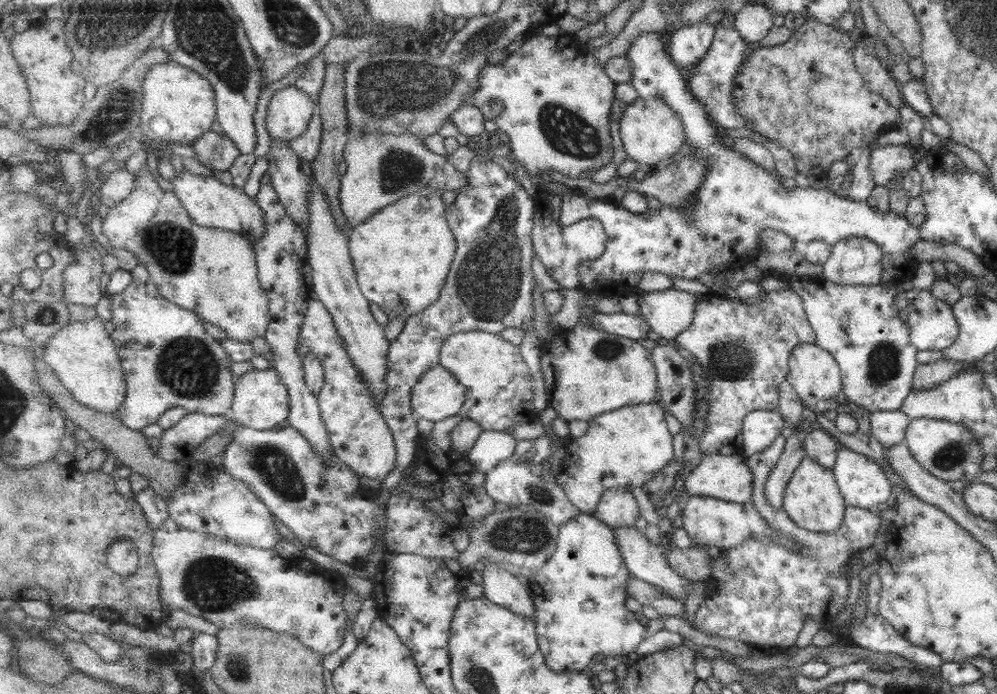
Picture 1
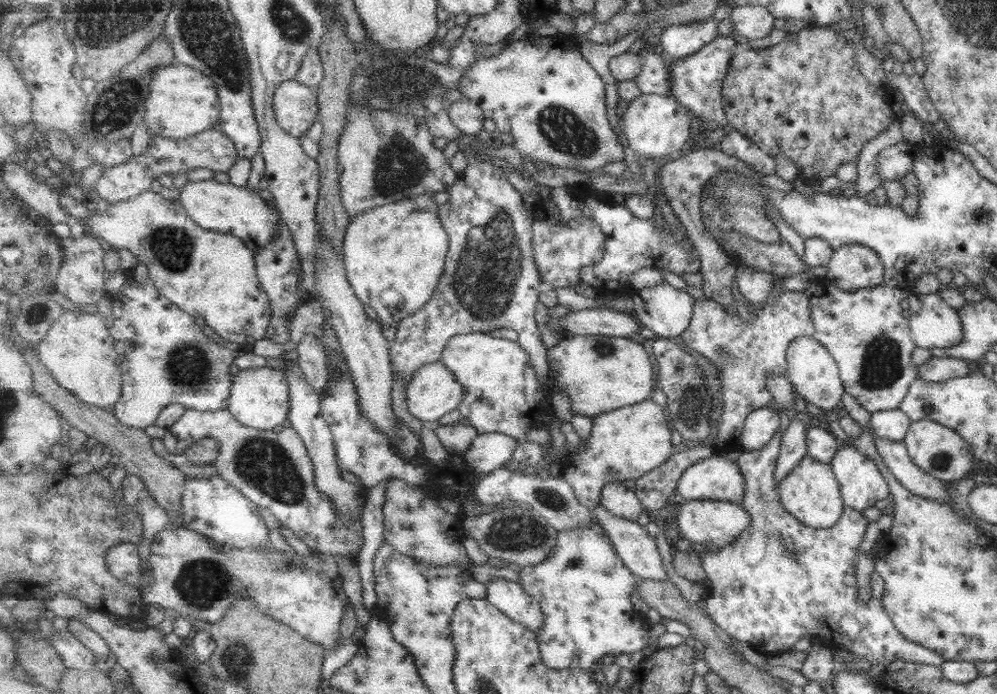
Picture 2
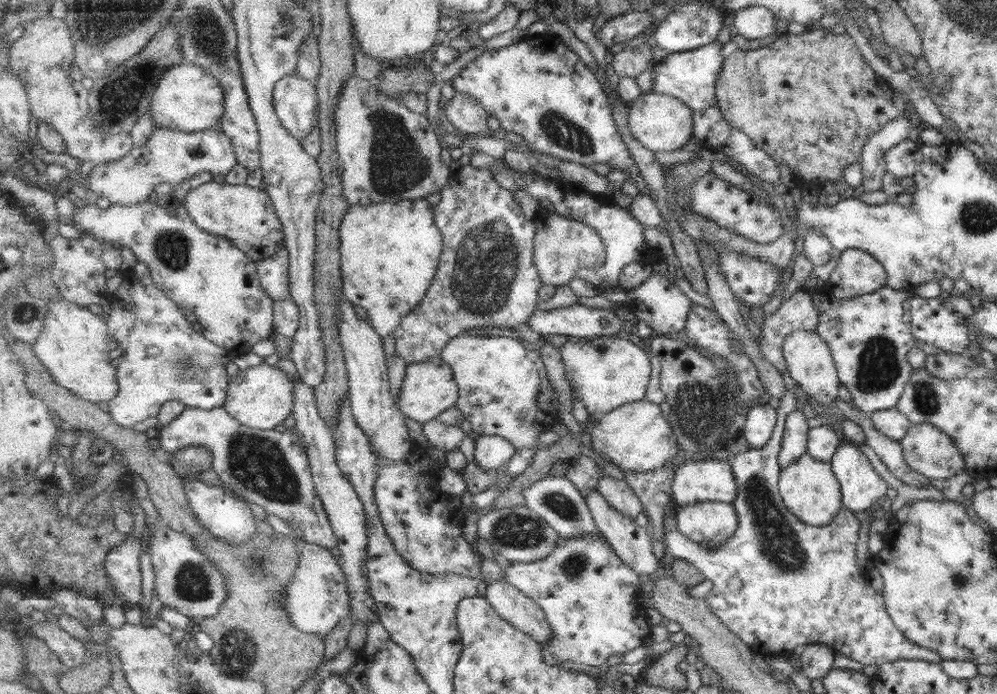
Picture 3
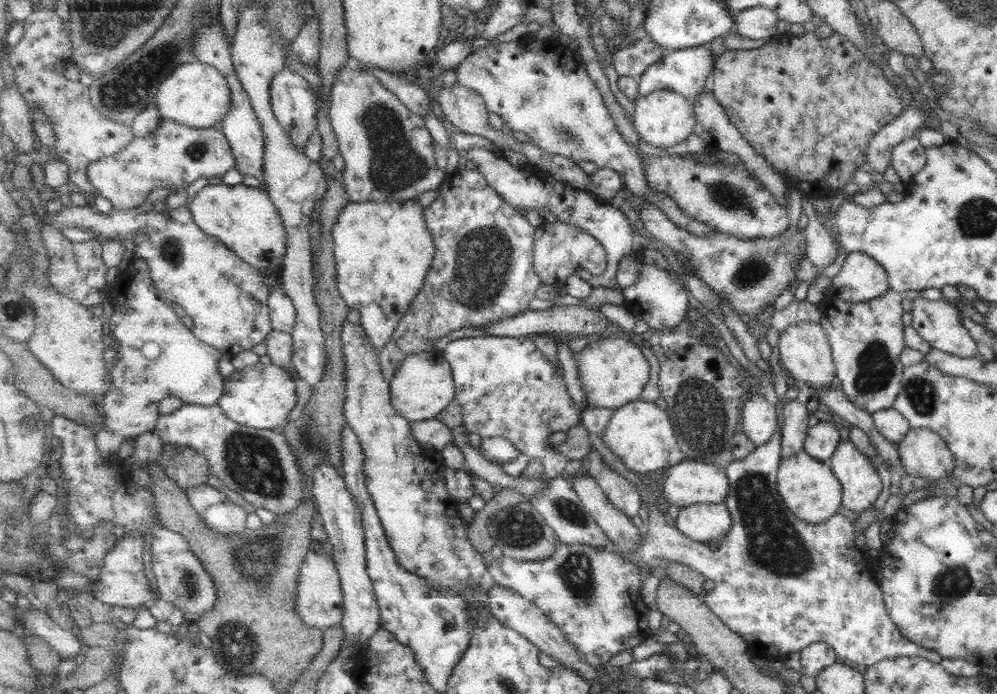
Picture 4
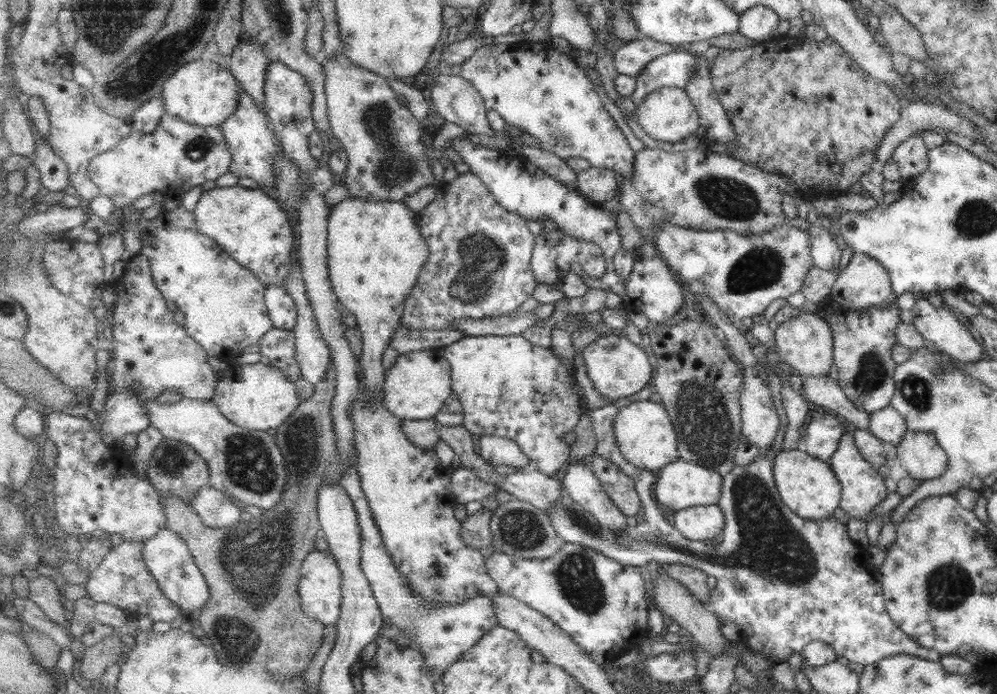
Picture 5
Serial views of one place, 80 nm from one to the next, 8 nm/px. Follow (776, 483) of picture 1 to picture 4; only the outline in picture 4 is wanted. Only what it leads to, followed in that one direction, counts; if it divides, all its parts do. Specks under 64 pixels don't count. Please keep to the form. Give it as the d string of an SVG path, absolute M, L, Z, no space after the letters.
M791 400L782 407L782 415L780 455L787 458L802 450L809 412L797 400Z

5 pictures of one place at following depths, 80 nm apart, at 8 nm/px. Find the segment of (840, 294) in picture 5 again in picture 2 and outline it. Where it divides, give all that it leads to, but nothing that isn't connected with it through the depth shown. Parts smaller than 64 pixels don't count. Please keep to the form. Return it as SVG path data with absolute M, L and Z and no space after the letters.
M860 244L834 250L826 269L825 280L843 292L877 286L882 282L883 268L879 257L869 247Z

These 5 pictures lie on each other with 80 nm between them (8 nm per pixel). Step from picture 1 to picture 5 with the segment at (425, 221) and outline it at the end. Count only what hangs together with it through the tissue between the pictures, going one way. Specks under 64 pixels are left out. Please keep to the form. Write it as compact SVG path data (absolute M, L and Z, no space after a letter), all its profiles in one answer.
M347 198L330 211L328 222L328 271L334 292L355 317L362 332L363 354L360 372L367 397L384 394L386 371L381 364L385 350L391 346L395 331L402 324L404 301L414 291L420 272L430 262L431 250L420 231L419 213L402 201L367 201Z

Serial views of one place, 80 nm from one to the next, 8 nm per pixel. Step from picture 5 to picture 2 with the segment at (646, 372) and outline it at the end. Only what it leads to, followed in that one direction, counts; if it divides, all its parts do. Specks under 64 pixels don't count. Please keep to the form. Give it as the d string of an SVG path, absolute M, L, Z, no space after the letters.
M573 334L563 335L561 341L548 349L548 358L554 363L550 364L551 369L555 369L554 378L563 389L565 396L571 402L574 414L583 414L591 419L600 414L615 411L621 407L629 407L633 404L644 403L651 399L653 390L653 380L656 380L655 370L651 356L643 348L641 343L629 340L625 337L593 335L593 334Z

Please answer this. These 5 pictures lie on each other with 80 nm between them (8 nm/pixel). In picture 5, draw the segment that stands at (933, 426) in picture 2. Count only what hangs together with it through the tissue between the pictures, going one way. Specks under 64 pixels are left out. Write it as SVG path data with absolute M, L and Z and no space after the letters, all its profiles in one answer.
M906 430L895 445L895 452L901 468L923 483L941 476L946 469L946 454L929 432Z

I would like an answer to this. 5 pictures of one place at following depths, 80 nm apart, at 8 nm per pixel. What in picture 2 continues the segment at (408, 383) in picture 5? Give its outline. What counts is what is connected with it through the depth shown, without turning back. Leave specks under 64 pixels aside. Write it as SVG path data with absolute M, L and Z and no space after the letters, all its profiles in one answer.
M442 361L423 365L415 371L410 385L406 386L406 403L411 415L423 421L426 425L433 425L449 412L457 410L465 397L464 385L445 366Z

